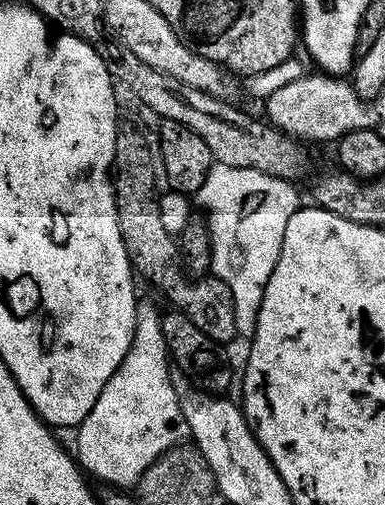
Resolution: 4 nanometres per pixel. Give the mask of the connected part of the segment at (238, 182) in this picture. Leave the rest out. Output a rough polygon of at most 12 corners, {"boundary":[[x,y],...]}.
{"boundary":[[212,164],[193,195],[238,336],[255,336],[296,186]]}

